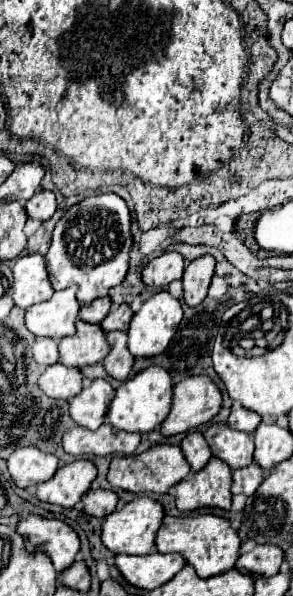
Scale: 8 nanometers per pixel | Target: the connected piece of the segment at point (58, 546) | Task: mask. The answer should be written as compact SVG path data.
M30 515L18 521L16 531L22 535L26 549L30 553L46 553L56 571L64 571L68 563L74 563L74 557L80 549L78 535L58 519Z

